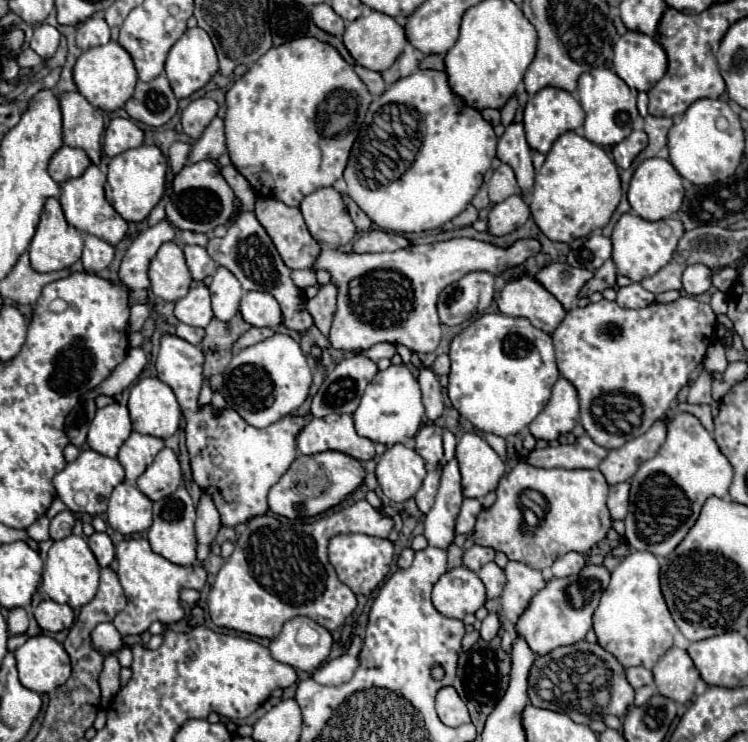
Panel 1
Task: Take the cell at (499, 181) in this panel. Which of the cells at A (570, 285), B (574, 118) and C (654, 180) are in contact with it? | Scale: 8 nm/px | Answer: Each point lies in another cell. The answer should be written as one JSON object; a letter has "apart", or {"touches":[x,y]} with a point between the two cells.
{"A":"apart","B":"apart","C":"apart"}

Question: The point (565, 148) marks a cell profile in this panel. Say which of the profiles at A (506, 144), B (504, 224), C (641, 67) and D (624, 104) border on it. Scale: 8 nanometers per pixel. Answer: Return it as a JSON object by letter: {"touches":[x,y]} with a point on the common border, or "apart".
{"A":{"touches":[533,184]},"B":{"touches":[528,207]},"C":"apart","D":{"touches":[590,140]}}

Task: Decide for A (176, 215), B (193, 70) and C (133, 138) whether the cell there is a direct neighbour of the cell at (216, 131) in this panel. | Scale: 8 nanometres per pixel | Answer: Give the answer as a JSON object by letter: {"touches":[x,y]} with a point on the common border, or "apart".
{"A":{"touches":[202,160]},"B":"apart","C":"apart"}

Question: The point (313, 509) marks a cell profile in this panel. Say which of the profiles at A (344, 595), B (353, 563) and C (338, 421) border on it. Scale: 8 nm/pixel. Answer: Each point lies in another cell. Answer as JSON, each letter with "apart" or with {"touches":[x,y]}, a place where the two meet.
{"A":{"touches":[286,518]},"B":"apart","C":{"touches":[330,450]}}

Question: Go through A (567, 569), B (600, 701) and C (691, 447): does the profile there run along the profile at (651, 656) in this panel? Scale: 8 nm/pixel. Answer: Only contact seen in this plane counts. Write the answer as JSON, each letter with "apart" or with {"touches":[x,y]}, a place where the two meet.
{"A":"apart","B":{"touches":[611,654]},"C":{"touches":[646,550]}}

